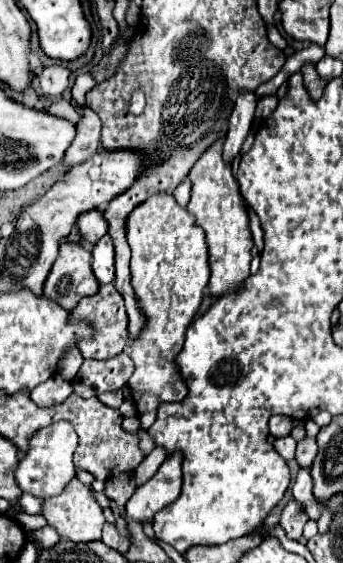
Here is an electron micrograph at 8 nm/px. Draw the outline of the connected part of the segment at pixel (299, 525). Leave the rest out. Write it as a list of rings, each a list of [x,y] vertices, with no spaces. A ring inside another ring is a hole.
[[[291,499],[285,505],[283,513],[281,513],[281,523],[279,525],[285,529],[285,533],[287,533],[289,539],[299,539],[301,531],[303,531],[303,525],[307,523],[307,519],[309,517],[307,517],[303,505],[299,505],[295,499]]]

